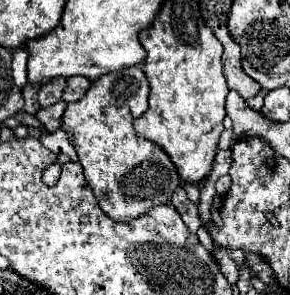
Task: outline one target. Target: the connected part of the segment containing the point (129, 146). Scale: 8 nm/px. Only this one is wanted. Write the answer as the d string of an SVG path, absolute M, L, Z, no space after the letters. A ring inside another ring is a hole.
M138 65L112 71L92 81L86 95L70 103L62 117L62 129L78 153L78 161L100 207L122 223L150 207L170 203L174 189L180 185L180 175L168 153L156 143L140 139L134 131L134 119L148 109L148 91L146 75Z

